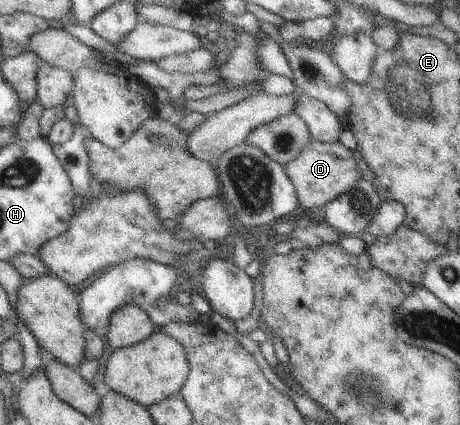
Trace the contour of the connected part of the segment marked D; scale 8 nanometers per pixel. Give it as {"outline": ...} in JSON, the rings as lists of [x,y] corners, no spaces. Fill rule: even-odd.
{"outline":[[[313,138],[305,145],[299,158],[285,166],[285,172],[295,185],[299,210],[311,213],[320,213],[332,200],[345,194],[356,182],[364,179],[352,151],[339,141],[324,143]]]}

